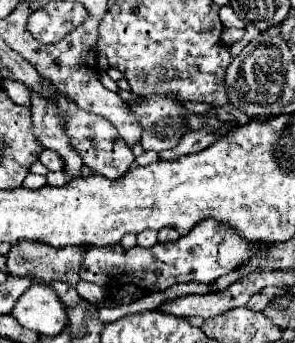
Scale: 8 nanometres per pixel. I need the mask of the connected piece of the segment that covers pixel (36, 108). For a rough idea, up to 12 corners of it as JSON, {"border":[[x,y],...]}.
{"border":[[31,94],[37,140],[59,152],[65,172],[75,178],[81,156],[69,148],[61,108]]}

